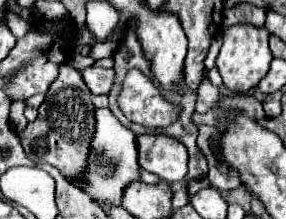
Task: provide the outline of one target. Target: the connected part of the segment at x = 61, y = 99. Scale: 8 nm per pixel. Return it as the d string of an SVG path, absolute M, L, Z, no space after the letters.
M64 63L60 65L60 75L54 79L50 91L46 91L46 99L38 109L36 121L28 123L28 127L18 135L26 157L34 165L50 163L66 179L80 179L86 173L94 127L96 127L96 119L94 119L92 93L86 87L86 83L82 83L80 71Z

